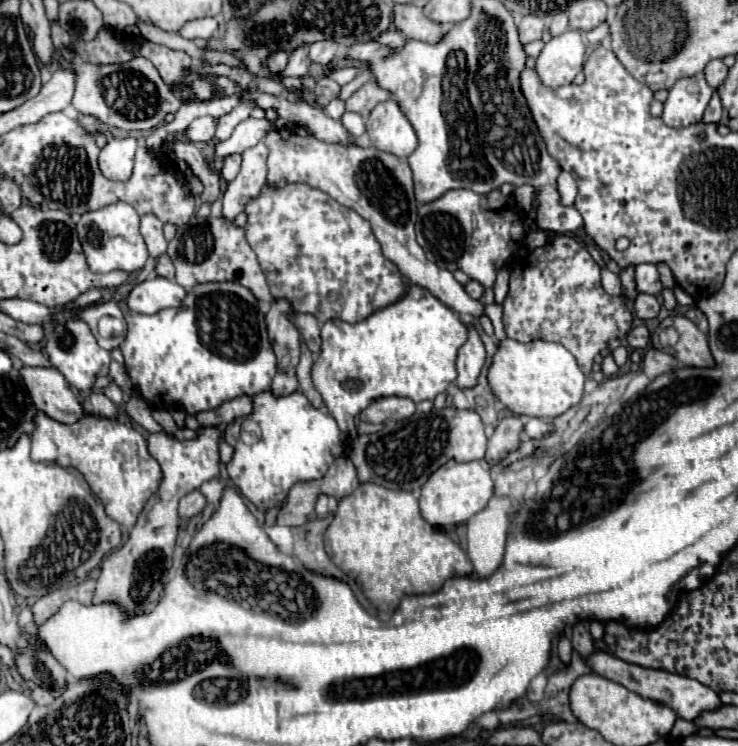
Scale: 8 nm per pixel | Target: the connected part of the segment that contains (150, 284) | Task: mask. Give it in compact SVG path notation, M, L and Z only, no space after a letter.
M162 276L148 278L136 284L126 302L132 312L140 314L156 314L164 308L178 308L184 300L184 288L174 280L164 280Z

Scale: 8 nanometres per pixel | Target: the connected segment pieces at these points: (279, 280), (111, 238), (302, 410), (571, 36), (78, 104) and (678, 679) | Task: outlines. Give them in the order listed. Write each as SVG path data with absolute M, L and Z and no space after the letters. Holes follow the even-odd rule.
M288 182L282 188L264 184L262 192L246 204L248 222L244 226L246 240L258 256L258 264L266 276L272 296L288 300L292 310L314 314L320 324L338 318L350 324L366 320L380 308L386 308L406 296L410 284L402 278L394 262L384 258L370 222L352 208L338 204L326 192L302 182Z
M116 202L112 206L104 206L100 210L82 214L76 224L76 230L78 230L78 238L86 254L88 268L92 272L112 272L112 270L138 272L142 270L148 260L148 250L146 250L146 244L138 226L140 226L140 216L126 202Z
M260 392L252 398L252 402L254 412L246 418L234 420L224 430L224 440L234 448L226 470L236 488L256 508L266 510L280 506L282 500L286 500L292 484L324 476L330 464L346 454L346 448L336 420L310 406L308 398L300 392L280 398L272 396L270 392ZM248 424L258 426L258 438L254 442L244 438L244 426Z
M568 30L552 38L544 46L542 54L536 60L536 72L540 80L550 88L572 84L584 68L586 52L588 46L584 42L582 32Z
M136 56L122 64L72 64L76 70L76 92L74 92L74 108L78 112L88 112L104 124L112 124L122 132L130 130L150 130L164 122L168 112L176 112L180 108L180 100L172 94L170 86L164 84L154 64L142 56Z
M592 652L586 660L586 666L596 672L598 676L602 678L608 678L612 682L618 682L622 684L624 688L640 694L642 698L650 698L654 702L660 702L660 704L666 704L670 708L674 708L674 712L684 718L684 720L694 720L696 716L700 716L700 712L704 710L714 710L718 706L722 706L718 694L700 684L698 680L692 680L688 676L680 676L680 674L672 674L672 672L666 672L666 670L654 670L654 668L644 668L644 666L638 666L638 664L630 664L630 662L624 662L608 652Z

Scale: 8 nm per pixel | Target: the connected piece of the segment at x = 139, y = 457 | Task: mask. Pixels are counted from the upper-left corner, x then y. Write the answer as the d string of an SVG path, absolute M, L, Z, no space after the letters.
M36 412L32 422L32 460L56 462L64 468L70 464L72 468L76 468L86 478L92 492L102 500L106 514L120 526L132 528L144 504L158 490L162 480L160 464L148 454L146 438L132 426L120 424L118 420L90 414L82 416L74 424L62 424L52 420L44 412Z

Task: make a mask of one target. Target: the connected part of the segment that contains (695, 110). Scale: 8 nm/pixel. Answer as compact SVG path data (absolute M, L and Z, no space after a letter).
M702 72L692 78L682 78L674 84L668 94L668 100L664 102L662 120L672 128L692 126L702 120L710 96L712 88L704 80Z

